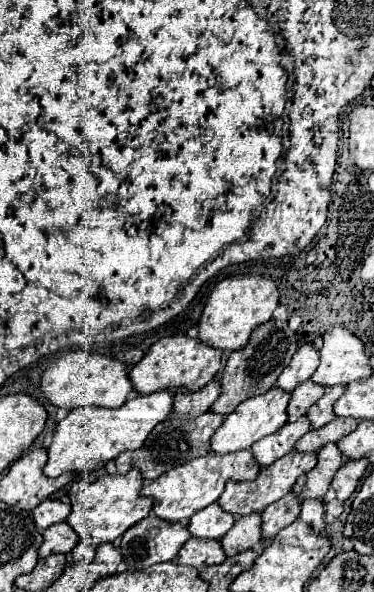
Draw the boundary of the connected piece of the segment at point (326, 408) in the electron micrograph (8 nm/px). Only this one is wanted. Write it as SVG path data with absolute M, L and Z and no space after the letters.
M335 385L335 389L325 389L325 395L307 409L307 417L311 421L313 429L321 429L325 427L329 421L335 419L333 415L333 403L343 395L345 387L343 385Z

